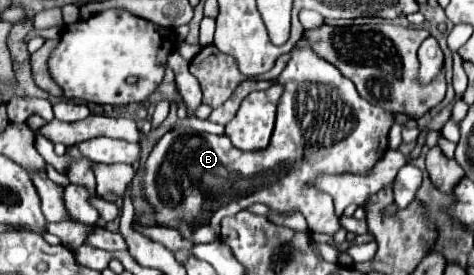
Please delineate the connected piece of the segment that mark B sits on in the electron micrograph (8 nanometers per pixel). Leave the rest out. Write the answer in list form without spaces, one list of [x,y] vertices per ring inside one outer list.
[[[308,48],[294,50],[282,74],[274,78],[274,84],[280,84],[284,92],[276,110],[274,134],[270,138],[270,144],[262,150],[244,152],[244,150],[238,150],[226,134],[222,136],[198,134],[192,130],[166,132],[158,140],[148,160],[144,162],[144,170],[140,176],[142,196],[154,208],[154,214],[184,214],[184,220],[178,218],[176,222],[156,216],[158,226],[176,228],[180,230],[184,240],[192,240],[194,244],[208,244],[220,238],[220,220],[226,214],[234,216],[236,212],[256,202],[262,202],[278,212],[288,212],[292,208],[298,208],[304,214],[312,232],[334,234],[340,228],[330,196],[318,190],[310,190],[306,182],[310,182],[314,174],[322,174],[322,172],[330,172],[330,174],[368,172],[380,158],[380,144],[382,144],[382,154],[388,150],[388,130],[394,124],[394,116],[370,104],[368,100],[364,100],[356,92],[352,82],[340,74],[338,68],[314,56],[314,52]]]

